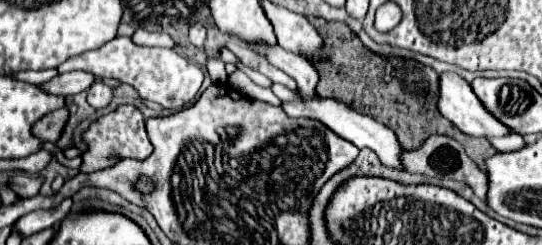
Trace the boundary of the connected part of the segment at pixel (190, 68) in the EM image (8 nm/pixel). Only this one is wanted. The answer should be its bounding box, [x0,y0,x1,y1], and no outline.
[57,37,203,111]

